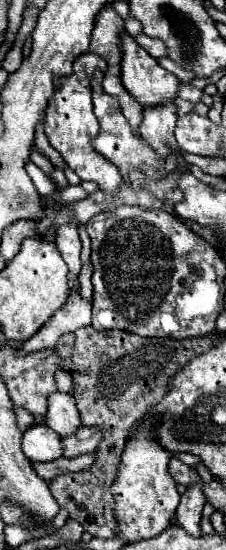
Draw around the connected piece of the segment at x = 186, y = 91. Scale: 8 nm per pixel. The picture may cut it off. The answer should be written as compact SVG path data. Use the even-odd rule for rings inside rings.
M182 82L180 85L180 90L178 92L178 97L188 100L193 104L197 104L201 101L203 94L204 92L202 90L199 90L190 84Z

